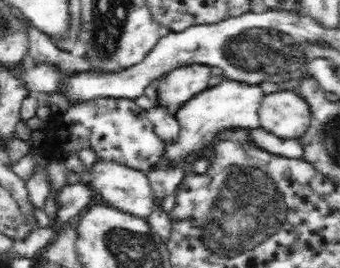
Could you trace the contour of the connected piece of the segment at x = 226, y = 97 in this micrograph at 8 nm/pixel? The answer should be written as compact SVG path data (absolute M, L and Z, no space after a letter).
M226 79L214 87L203 89L174 113L180 123L180 134L175 143L167 145L166 156L157 164L167 165L171 161L179 161L191 151L197 151L199 155L203 147L211 143L223 130L259 127L258 111L264 95L259 84Z

